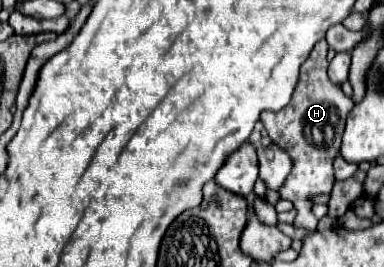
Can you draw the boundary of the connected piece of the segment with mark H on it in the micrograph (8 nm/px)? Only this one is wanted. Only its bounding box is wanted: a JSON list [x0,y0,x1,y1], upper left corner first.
[260,40,354,232]

